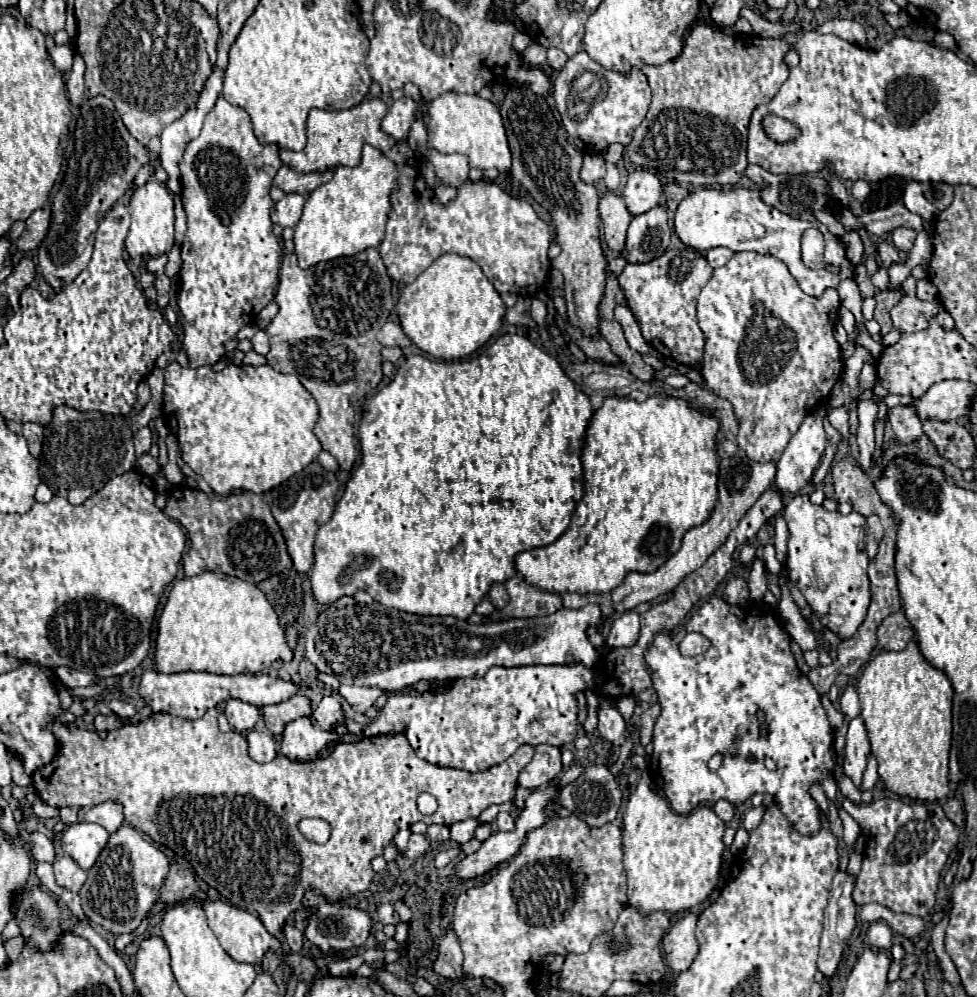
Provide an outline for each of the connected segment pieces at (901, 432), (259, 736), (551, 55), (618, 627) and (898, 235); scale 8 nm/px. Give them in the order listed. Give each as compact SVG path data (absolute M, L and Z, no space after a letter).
M894 406L888 410L888 422L900 442L912 442L922 436L922 422L916 418L916 410L912 406Z
M250 730L246 738L248 738L248 752L250 752L252 760L266 764L266 762L272 762L276 758L276 742L274 742L272 732Z
M550 48L550 50L548 50L548 64L550 64L554 70L560 70L566 60L568 60L568 56L566 56L560 48Z
M628 610L620 618L614 618L610 632L606 636L608 646L632 646L638 640L640 632L640 622L638 622L638 612Z
M896 228L892 232L892 242L898 250L902 252L908 252L912 246L914 246L914 240L916 240L916 232L914 230L908 230L908 228Z

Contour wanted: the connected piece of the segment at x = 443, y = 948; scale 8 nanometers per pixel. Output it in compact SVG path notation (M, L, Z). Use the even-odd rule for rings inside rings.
M450 928L444 930L438 952L440 954L433 963L433 970L444 978L462 978L462 950L456 934Z

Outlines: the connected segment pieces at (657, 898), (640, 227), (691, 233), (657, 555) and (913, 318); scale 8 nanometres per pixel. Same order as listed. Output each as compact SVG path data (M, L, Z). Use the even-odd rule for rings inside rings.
M640 780L624 808L622 852L628 876L628 902L640 914L666 910L676 914L702 904L718 882L722 864L724 822L712 808L698 808L686 816L676 814L664 798Z
M658 204L632 218L622 254L628 262L650 262L668 250L671 234L666 206Z
M702 188L692 194L688 194L676 210L674 218L674 230L678 238L698 250L706 252L716 246L730 248L732 252L742 252L742 250L752 250L760 254L770 254L778 260L782 260L790 274L796 278L798 286L814 298L820 298L824 290L828 288L838 288L840 280L852 278L854 276L854 266L846 258L846 248L838 236L834 236L828 226L820 222L806 222L800 218L792 218L782 214L780 210L768 206L762 198L758 188L730 188L730 190L716 190L716 188ZM806 228L818 228L824 234L824 262L826 264L838 264L840 274L830 274L826 270L810 270L804 266L802 256L800 256L800 236Z
M608 396L586 430L582 466L584 496L576 504L568 530L552 544L532 548L516 556L516 570L528 582L548 592L602 594L618 588L628 572L658 570L682 544L686 530L706 522L714 510L718 490L718 440L716 414L696 410L674 396L650 396L644 402Z
M908 276L902 284L904 288L904 296L902 300L890 310L890 316L892 316L892 322L894 322L894 328L898 332L916 332L916 330L926 330L928 328L928 322L940 314L942 306L938 300L934 302L922 302L914 296L916 292L916 278Z

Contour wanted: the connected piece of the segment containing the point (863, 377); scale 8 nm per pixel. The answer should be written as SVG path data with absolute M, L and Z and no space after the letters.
M865 363L859 376L860 390L868 388L873 389L874 384L877 382L877 374L873 365Z

